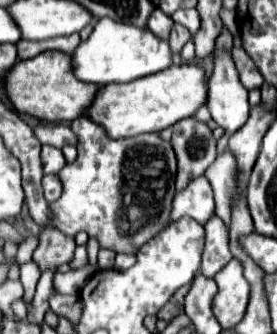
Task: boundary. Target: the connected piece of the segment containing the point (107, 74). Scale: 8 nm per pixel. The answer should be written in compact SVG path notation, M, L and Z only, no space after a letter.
M108 17L98 19L90 37L76 47L72 53L72 69L80 81L108 85L108 83L128 83L156 71L164 71L172 65L174 53L168 39L160 39L148 29L140 29L130 23L118 23Z

